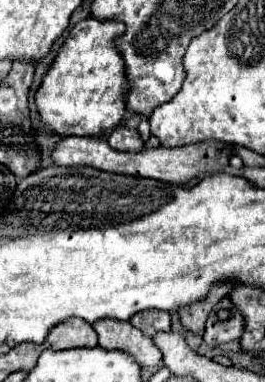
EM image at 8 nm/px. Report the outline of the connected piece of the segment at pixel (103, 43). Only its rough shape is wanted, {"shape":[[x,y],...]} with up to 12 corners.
{"shape":[[117,21],[71,29],[35,93],[59,137],[125,117]]}

